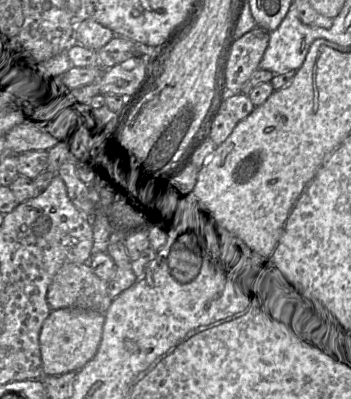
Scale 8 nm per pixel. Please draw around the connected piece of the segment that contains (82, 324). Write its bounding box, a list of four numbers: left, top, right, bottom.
[39,308,104,376]

